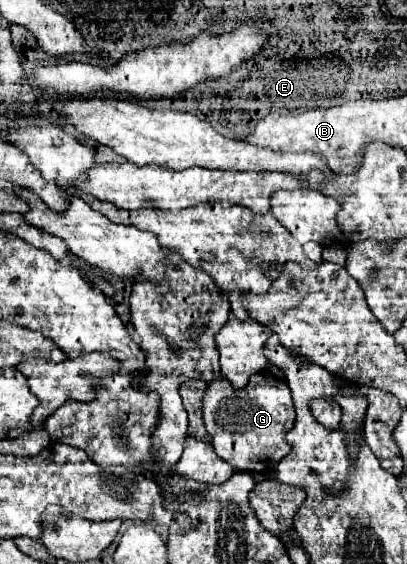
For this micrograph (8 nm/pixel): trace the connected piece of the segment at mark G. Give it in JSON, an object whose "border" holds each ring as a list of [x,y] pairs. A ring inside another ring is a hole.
{"border":[[[262,371],[250,377],[250,383],[244,389],[234,389],[226,377],[220,377],[220,381],[208,385],[202,407],[214,451],[236,471],[266,475],[272,473],[276,463],[290,453],[286,433],[295,423],[296,410],[286,381],[276,379],[272,373]]]}

